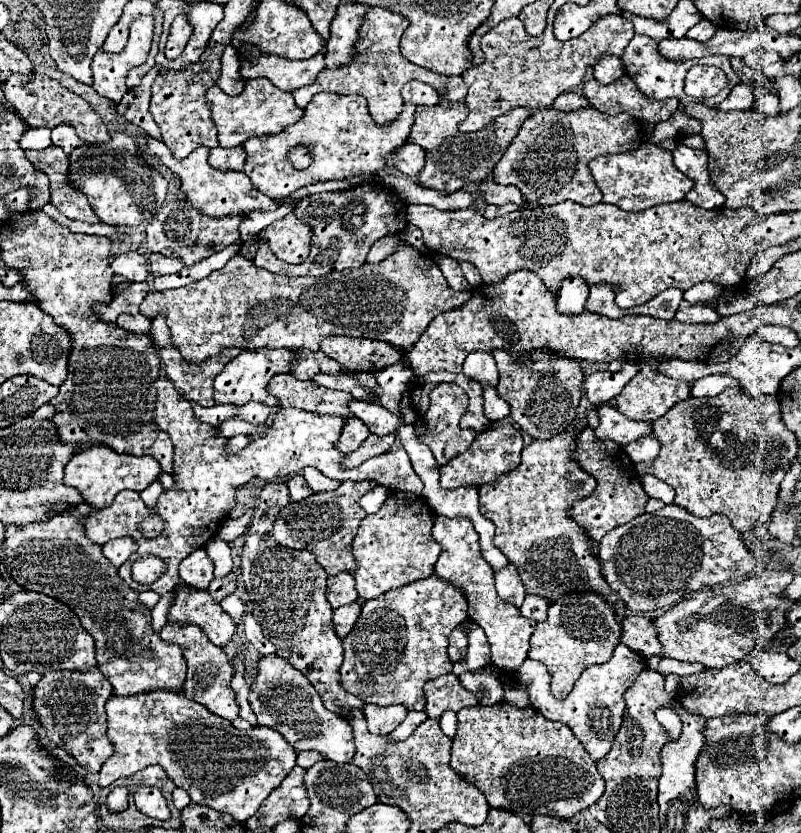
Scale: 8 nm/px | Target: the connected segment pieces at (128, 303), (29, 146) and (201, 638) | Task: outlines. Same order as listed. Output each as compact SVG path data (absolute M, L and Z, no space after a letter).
M133 282L129 284L129 288L125 292L113 294L113 300L107 304L97 304L95 312L101 314L101 318L109 324L113 324L117 320L119 314L137 314L139 312L139 304L145 298L145 294L149 292L149 284L147 282Z
M29 128L25 136L21 138L21 148L23 150L41 150L51 146L51 130L49 128Z
M165 624L165 628L161 630L159 636L161 636L161 640L165 640L169 644L179 644L183 650L183 658L187 662L187 678L181 688L181 694L187 696L189 700L205 706L209 712L233 722L237 718L237 704L233 700L233 690L229 688L229 682L233 678L233 666L231 666L231 660L227 658L227 654L221 648L217 648L215 644L211 644L209 638L193 624L185 626L185 628L177 628L177 624Z

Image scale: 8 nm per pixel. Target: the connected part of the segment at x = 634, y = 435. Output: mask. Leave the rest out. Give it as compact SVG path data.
M607 404L597 408L597 416L599 416L599 426L595 428L595 436L601 440L613 440L617 444L627 446L629 442L639 440L641 436L647 436L651 432L651 424L629 420Z

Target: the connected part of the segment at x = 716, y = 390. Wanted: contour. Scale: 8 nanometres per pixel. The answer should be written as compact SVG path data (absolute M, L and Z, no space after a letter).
M707 376L691 384L691 396L705 398L705 396L717 396L729 386L739 386L735 380L729 380L729 376Z

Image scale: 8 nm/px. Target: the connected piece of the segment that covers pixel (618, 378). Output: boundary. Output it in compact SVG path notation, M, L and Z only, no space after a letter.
M623 362L619 372L600 371L586 377L585 394L591 404L603 404L621 394L623 386L639 372L637 364Z

